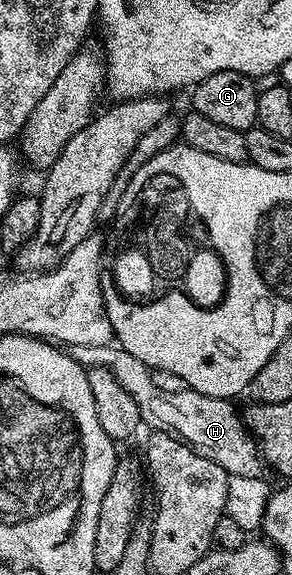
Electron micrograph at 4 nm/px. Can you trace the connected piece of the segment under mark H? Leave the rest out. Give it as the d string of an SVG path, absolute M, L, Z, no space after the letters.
M113 343L104 346L76 346L72 349L75 360L80 361L87 369L104 366L112 370L116 382L136 398L136 406L140 406L143 425L147 429L159 432L173 432L179 440L212 462L216 462L224 469L227 477L259 478L263 475L264 461L258 450L258 442L250 435L240 412L229 400L212 398L208 394L193 392L191 388L180 390L180 394L168 394L159 390L152 383L151 369L140 362L140 358L132 358L128 350L119 348Z

